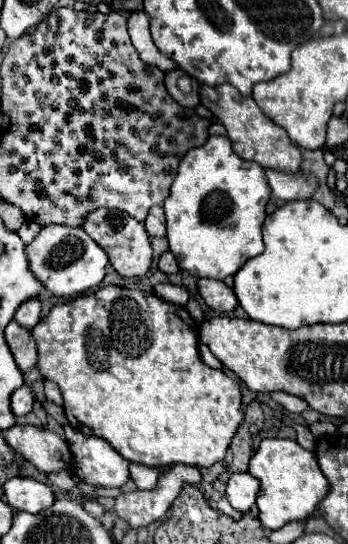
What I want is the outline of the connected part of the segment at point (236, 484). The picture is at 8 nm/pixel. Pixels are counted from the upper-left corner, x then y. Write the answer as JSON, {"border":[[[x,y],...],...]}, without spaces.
{"border":[[[234,473],[226,487],[226,499],[236,511],[248,513],[250,507],[256,503],[258,489],[260,483],[256,477],[252,477],[250,473]]]}

